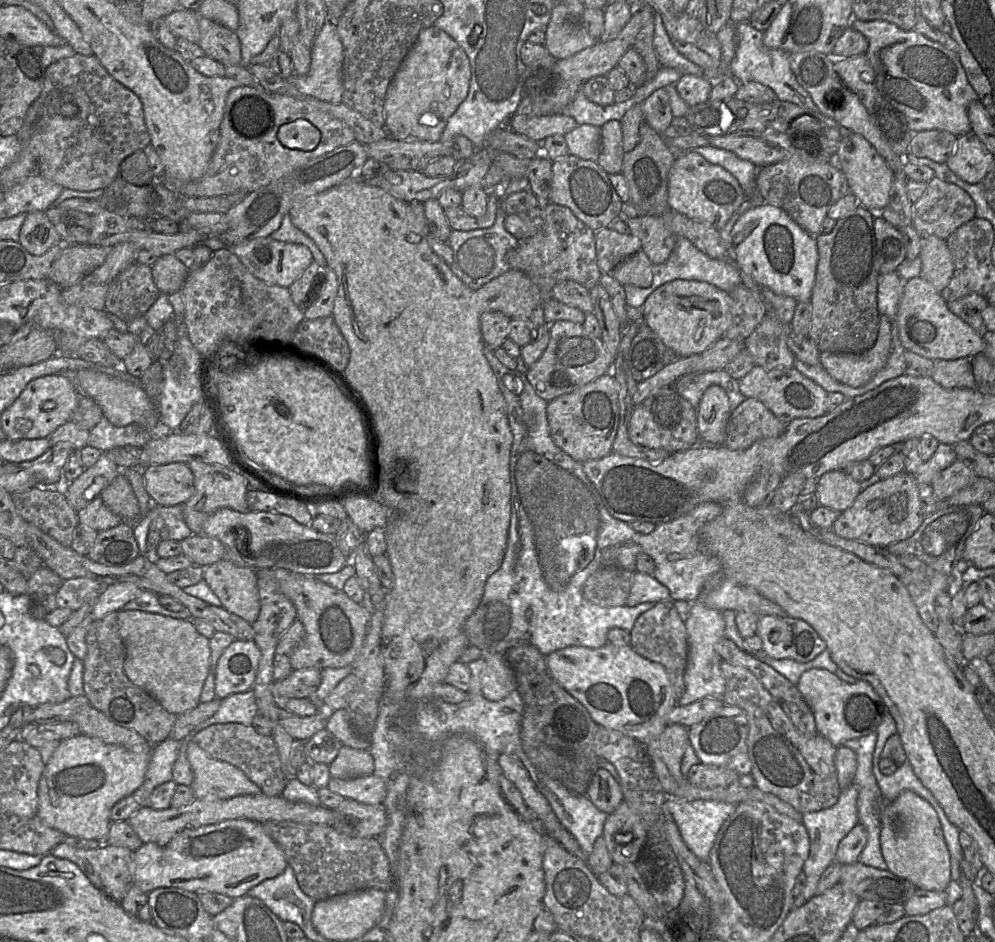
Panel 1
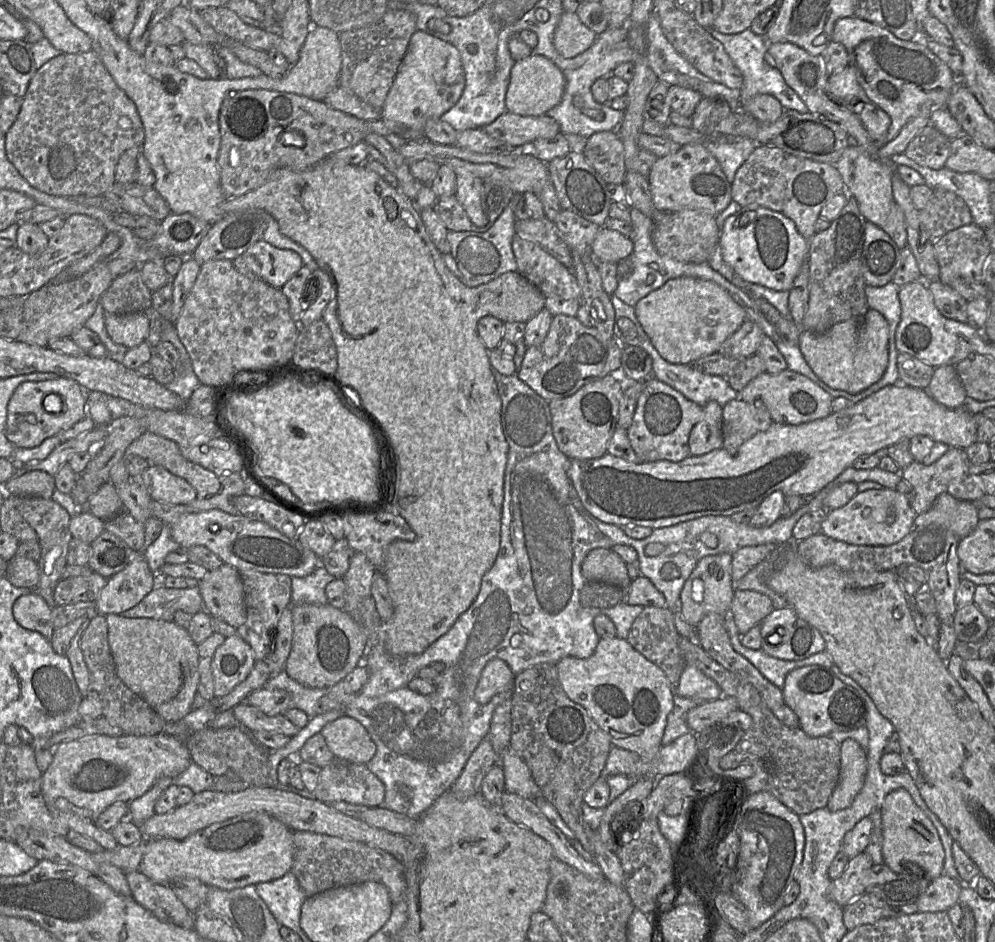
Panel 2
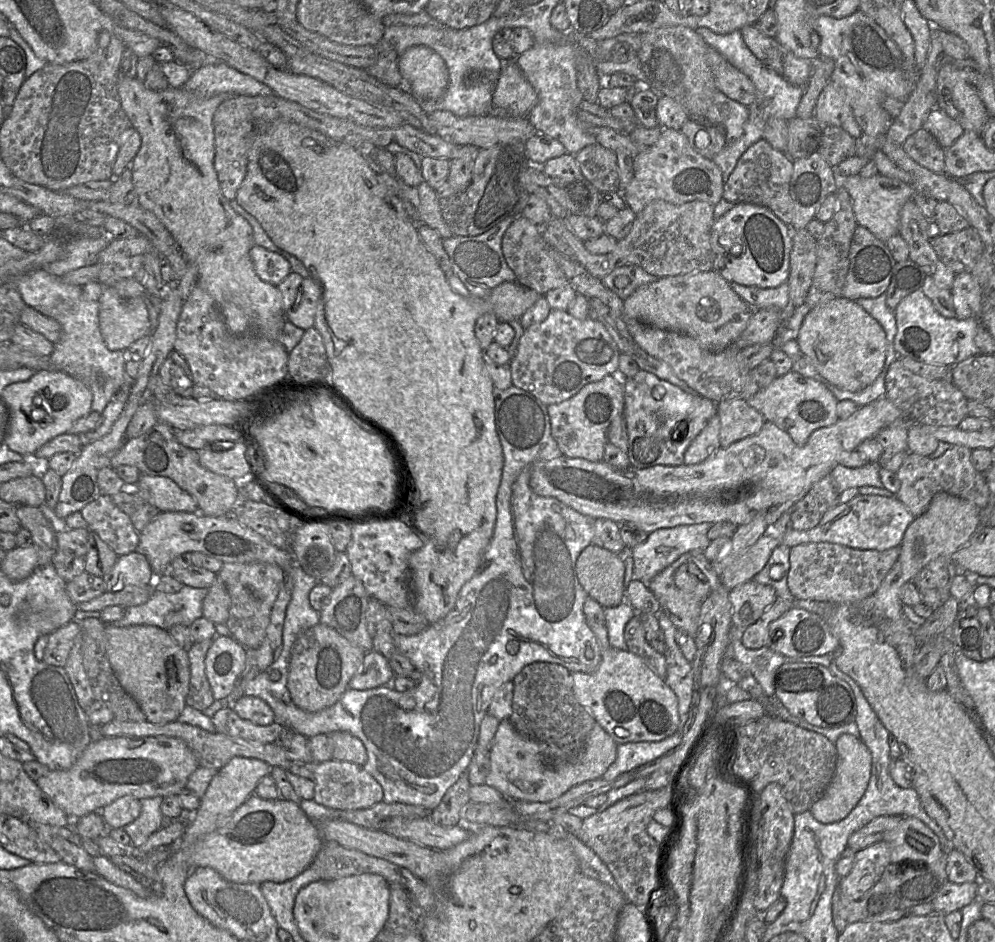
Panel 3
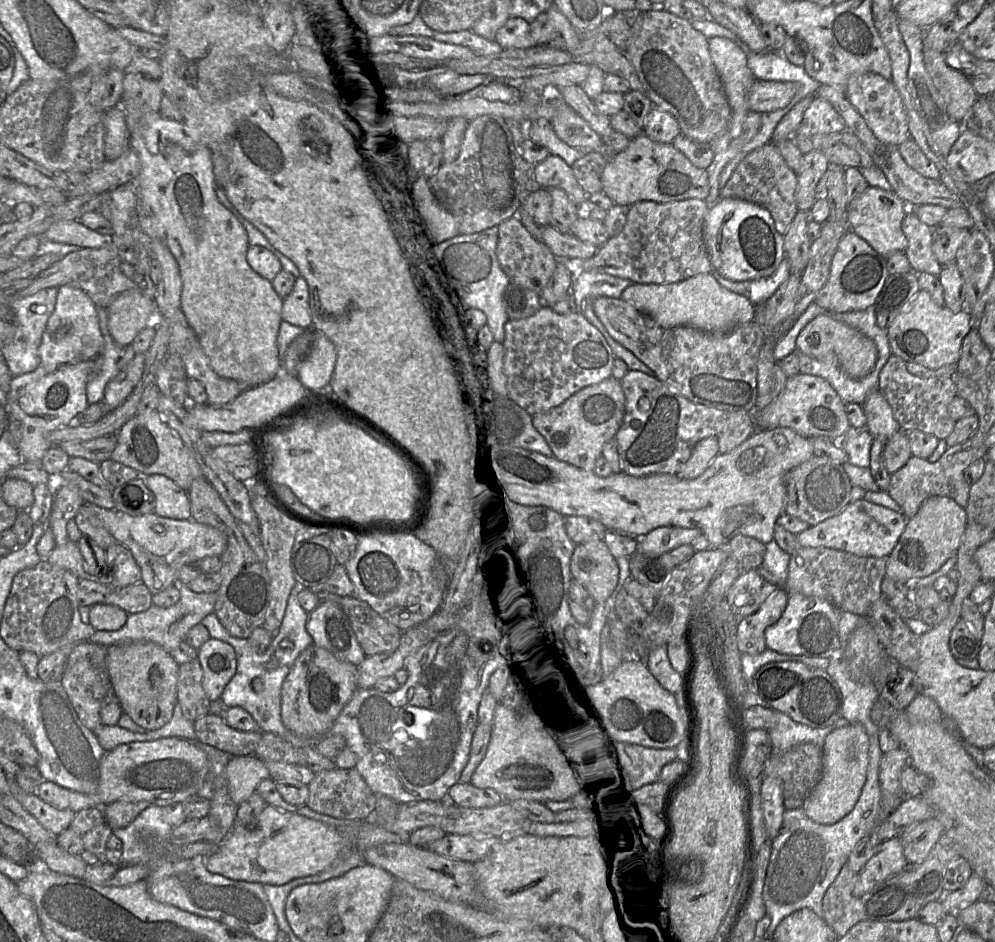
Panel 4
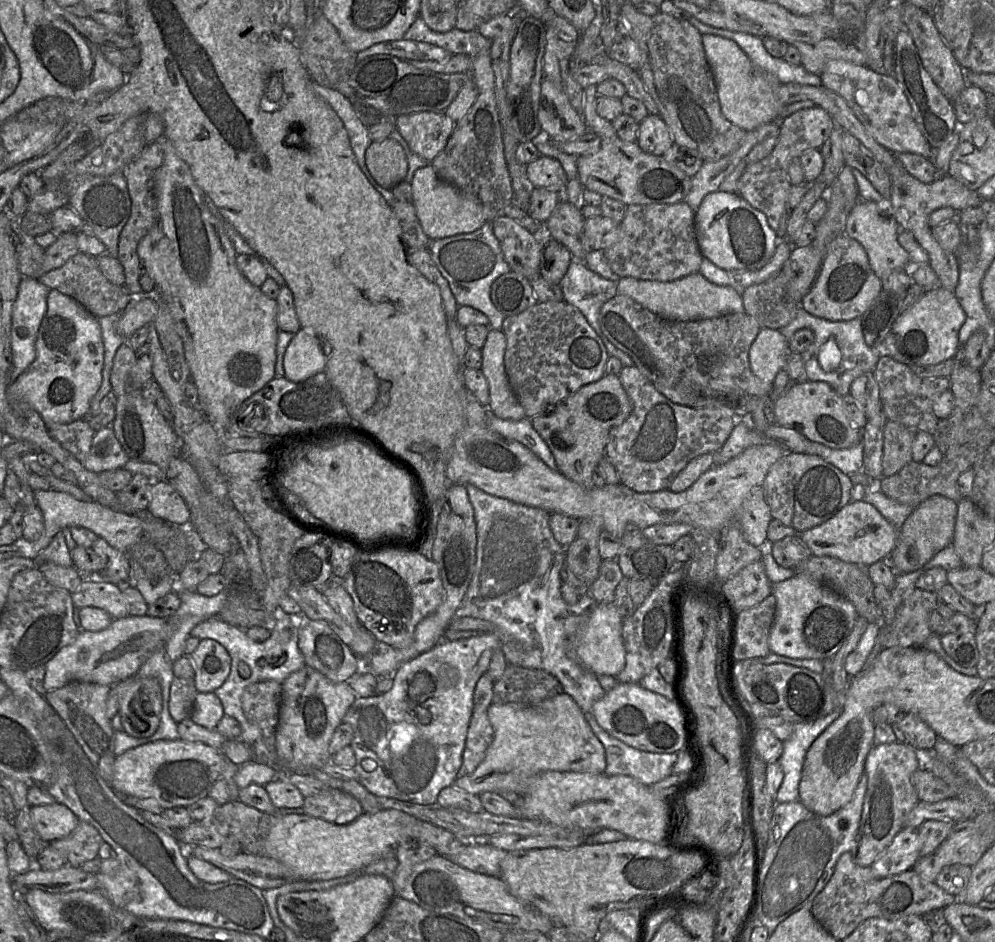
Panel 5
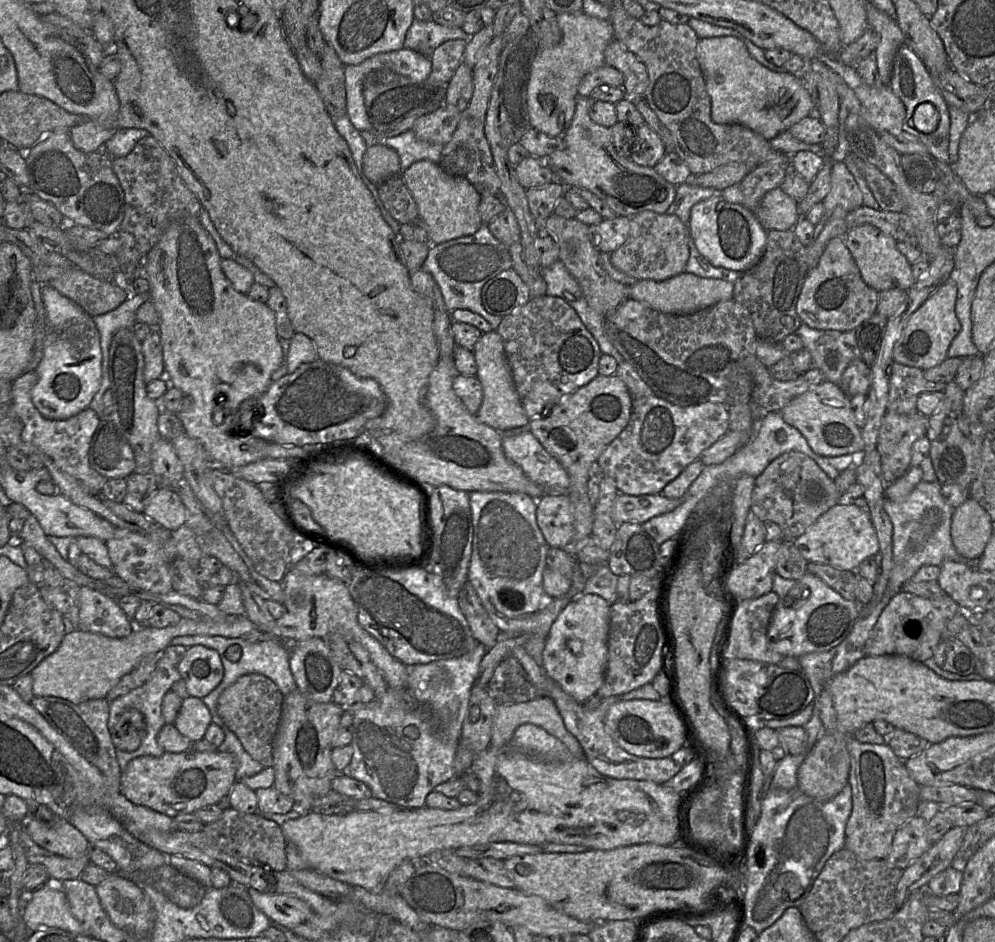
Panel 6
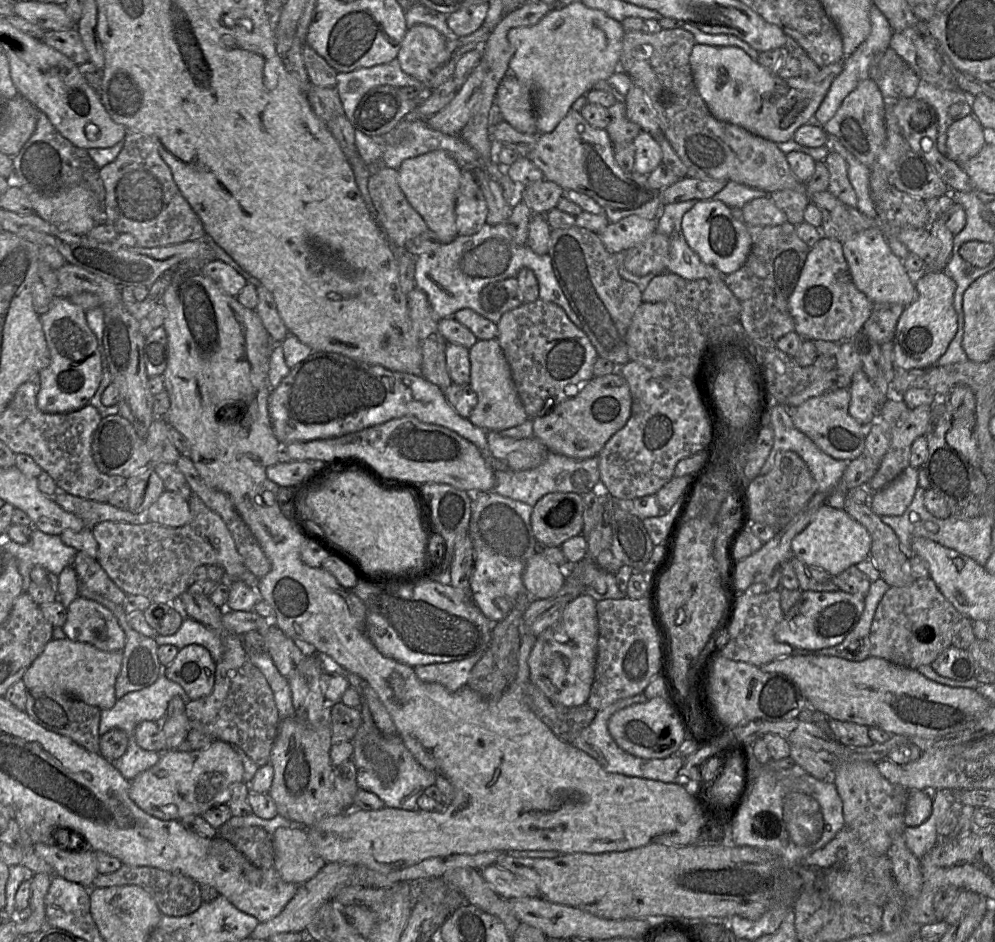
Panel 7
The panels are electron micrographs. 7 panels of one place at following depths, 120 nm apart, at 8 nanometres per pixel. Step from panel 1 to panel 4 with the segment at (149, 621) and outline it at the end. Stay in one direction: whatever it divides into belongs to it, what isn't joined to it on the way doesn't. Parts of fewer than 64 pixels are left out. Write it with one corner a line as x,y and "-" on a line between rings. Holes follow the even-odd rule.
147,642
114,644
108,647
106,669
122,712
145,731
153,731
168,723
177,704
178,663
160,645

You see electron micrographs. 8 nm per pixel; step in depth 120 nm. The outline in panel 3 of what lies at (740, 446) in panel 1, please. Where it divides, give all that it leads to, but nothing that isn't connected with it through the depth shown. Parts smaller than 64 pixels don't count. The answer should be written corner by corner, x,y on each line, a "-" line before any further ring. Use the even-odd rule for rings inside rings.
741,397
724,399
716,404
720,447
728,447
758,433
766,422
764,416

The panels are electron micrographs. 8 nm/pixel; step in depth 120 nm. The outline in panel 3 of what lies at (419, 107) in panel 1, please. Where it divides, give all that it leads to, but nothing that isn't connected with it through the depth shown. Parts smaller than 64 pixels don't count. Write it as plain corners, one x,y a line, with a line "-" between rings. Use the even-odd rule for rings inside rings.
409,47
399,58
403,86
418,100
434,101
446,91
449,72
443,58
433,49

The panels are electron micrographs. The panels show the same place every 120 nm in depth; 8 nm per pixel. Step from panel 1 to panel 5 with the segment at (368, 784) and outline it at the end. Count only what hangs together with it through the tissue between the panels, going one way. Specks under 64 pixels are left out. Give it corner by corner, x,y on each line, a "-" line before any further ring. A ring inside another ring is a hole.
329,787
318,794
306,797
303,811
336,824
347,824
364,812
360,802
351,794

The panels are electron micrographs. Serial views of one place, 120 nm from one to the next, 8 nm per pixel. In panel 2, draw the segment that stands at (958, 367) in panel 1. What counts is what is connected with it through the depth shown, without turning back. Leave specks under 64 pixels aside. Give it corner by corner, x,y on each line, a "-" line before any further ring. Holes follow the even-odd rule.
949,364
934,369
927,391
937,402
949,408
965,406
968,398
955,366

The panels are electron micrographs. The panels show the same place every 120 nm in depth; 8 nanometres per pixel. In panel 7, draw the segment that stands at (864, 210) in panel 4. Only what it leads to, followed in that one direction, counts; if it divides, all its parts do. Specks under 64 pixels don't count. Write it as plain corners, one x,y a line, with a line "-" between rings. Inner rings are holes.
868,228
859,232
843,243
843,253
855,286
874,304
898,303
907,307
917,299
914,277
905,269
903,260
892,252
880,230

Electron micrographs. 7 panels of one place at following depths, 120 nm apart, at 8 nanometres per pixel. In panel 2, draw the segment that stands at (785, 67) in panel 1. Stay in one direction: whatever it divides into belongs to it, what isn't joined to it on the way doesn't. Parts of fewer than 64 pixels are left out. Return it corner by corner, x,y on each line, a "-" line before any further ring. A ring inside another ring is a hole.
750,28
736,34
725,34
709,29
711,35
724,46
726,53
741,71
743,84
740,89
740,104
757,94
770,94
778,99
785,109
793,109
800,113
809,112
807,105
799,95
785,82
781,72
766,60
768,40
766,36
757,35

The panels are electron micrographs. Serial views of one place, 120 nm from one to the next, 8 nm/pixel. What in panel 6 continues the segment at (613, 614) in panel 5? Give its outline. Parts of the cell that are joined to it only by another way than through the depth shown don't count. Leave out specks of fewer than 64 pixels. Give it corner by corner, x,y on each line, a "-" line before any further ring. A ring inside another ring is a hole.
595,594
572,599
552,624
542,653
545,674
579,703
593,697
602,686
608,661
610,604

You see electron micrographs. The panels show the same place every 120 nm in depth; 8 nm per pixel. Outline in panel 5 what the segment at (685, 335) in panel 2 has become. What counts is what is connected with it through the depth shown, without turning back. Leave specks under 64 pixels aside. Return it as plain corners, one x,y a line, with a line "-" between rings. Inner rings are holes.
699,272
671,282
623,277
617,282
617,292
627,296
652,313
669,320
690,321
745,312
742,295
731,286
720,286

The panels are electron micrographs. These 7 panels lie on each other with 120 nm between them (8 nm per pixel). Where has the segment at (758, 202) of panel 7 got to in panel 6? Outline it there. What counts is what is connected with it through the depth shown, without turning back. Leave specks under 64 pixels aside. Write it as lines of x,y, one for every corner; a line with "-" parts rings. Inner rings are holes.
781,188
767,192
754,214
767,231
793,229
800,218
798,202

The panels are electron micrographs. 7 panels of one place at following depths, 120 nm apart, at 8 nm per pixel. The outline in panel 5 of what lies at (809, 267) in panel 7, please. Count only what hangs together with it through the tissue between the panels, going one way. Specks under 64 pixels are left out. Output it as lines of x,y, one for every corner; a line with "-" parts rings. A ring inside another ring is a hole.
844,234
829,245
813,285
803,297
801,306
810,314
832,320
861,317
882,290
882,279
872,270
864,247

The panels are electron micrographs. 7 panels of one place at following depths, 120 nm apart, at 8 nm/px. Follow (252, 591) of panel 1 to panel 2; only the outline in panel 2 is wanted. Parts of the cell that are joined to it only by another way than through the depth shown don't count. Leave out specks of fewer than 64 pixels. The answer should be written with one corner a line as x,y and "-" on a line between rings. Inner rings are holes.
226,563
207,571
198,587
205,610
235,628
247,619
245,594
240,571

